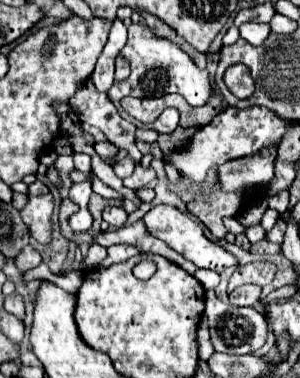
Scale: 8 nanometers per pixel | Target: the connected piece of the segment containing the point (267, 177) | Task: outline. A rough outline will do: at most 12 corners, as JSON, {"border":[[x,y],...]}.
{"border":[[277,146],[219,166],[223,190],[273,180]]}

